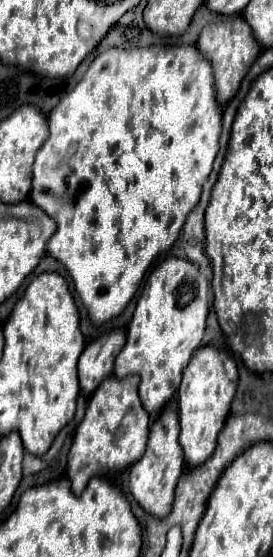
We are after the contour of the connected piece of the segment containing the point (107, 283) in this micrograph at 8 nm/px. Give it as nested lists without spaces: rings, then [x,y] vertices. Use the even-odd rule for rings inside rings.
[[[152,45],[144,49],[108,49],[100,53],[88,67],[82,81],[68,93],[48,115],[48,139],[40,147],[36,161],[34,161],[34,175],[32,175],[32,191],[30,201],[48,213],[56,221],[56,233],[48,239],[46,251],[54,259],[58,259],[74,279],[76,291],[88,311],[88,319],[94,327],[118,317],[126,305],[132,301],[134,293],[138,291],[150,263],[164,251],[172,247],[178,239],[180,229],[186,221],[186,215],[194,209],[200,199],[202,185],[212,171],[214,157],[218,153],[218,139],[220,139],[220,121],[222,109],[218,101],[214,101],[214,81],[210,81],[210,63],[204,57],[198,57],[194,45]]]

